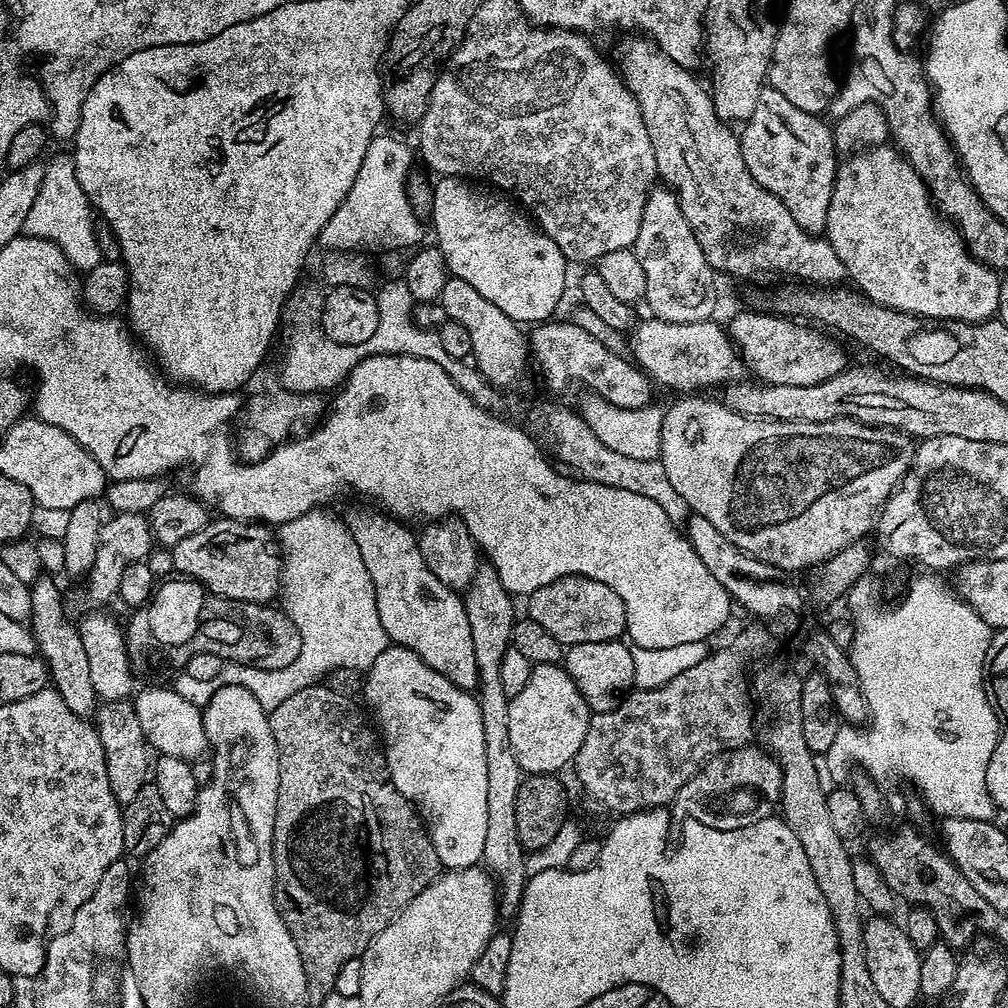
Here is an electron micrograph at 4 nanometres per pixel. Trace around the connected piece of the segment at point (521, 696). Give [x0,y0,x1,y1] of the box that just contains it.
[508,664,593,775]

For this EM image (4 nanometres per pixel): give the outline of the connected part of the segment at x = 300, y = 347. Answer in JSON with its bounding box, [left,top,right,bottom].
[279,278,455,394]

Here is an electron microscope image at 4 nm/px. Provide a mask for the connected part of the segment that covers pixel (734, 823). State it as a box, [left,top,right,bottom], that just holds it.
[670,747,780,830]

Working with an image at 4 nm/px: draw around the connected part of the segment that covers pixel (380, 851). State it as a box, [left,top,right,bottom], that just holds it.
[269,683,442,1006]

